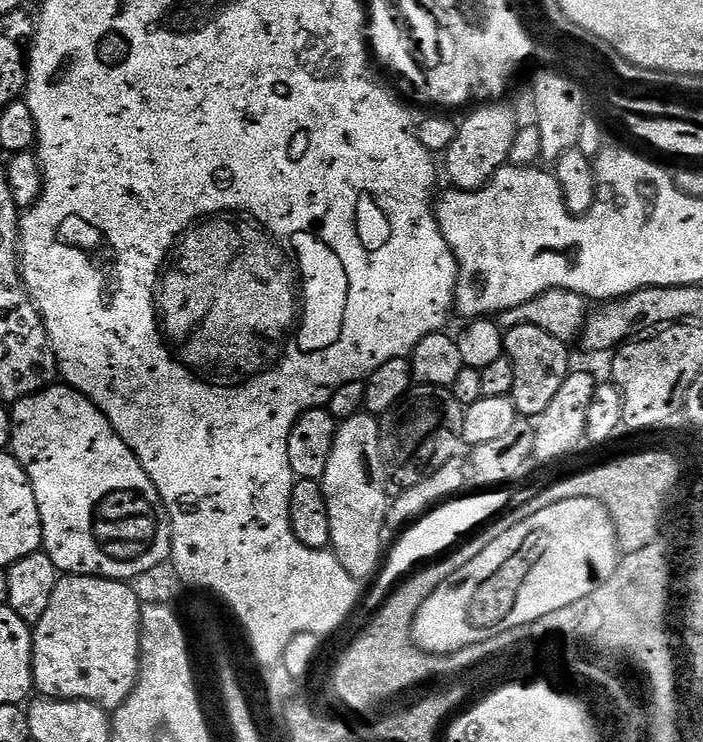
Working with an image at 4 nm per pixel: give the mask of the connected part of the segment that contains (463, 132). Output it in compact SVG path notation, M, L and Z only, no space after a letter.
M488 102L477 107L476 112L469 111L462 123L456 129L456 137L449 146L442 160L442 168L448 171L448 180L453 189L462 192L478 192L499 168L509 163L510 146L514 146L514 138L518 131L516 116L507 108L504 102Z

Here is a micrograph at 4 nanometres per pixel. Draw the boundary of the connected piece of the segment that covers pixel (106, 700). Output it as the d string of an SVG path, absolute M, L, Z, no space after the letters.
M61 575L56 581L56 589L50 598L50 606L46 606L46 614L34 625L32 634L32 682L37 693L57 700L89 700L105 712L115 713L126 698L130 698L136 689L136 679L140 676L140 609L142 600L136 597L135 587L129 586L123 580L103 580L100 576L69 576Z

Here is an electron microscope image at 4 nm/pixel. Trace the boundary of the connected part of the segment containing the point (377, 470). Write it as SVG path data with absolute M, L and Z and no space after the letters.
M371 414L352 416L337 427L334 450L330 450L330 462L326 462L326 474L322 481L326 494L326 510L330 510L330 548L338 562L357 582L365 582L382 568L382 553L386 529L384 519L390 507L390 481L384 471L384 459L380 453L380 421Z

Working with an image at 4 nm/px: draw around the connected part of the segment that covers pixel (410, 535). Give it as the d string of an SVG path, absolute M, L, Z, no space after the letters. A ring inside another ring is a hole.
M512 486L505 487L503 490L484 490L476 494L480 496L468 495L464 494L459 498L453 498L433 508L427 516L415 521L397 539L401 540L393 546L392 553L390 553L390 548L386 556L386 563L382 568L382 576L388 580L397 579L396 581L407 577L421 562L439 557L441 554L447 554L469 538L486 534L488 528L496 528L498 524L496 520L502 519L503 516L505 519L522 502L522 496L519 496Z

